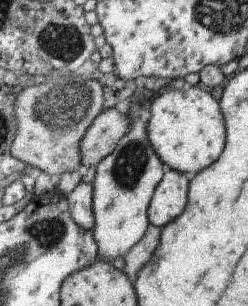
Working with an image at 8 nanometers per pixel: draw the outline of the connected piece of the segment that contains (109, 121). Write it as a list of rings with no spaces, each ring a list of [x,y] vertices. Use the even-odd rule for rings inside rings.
[[[123,104],[99,114],[87,128],[79,146],[81,169],[97,166],[112,154],[120,138],[127,133],[129,124],[130,118]]]

